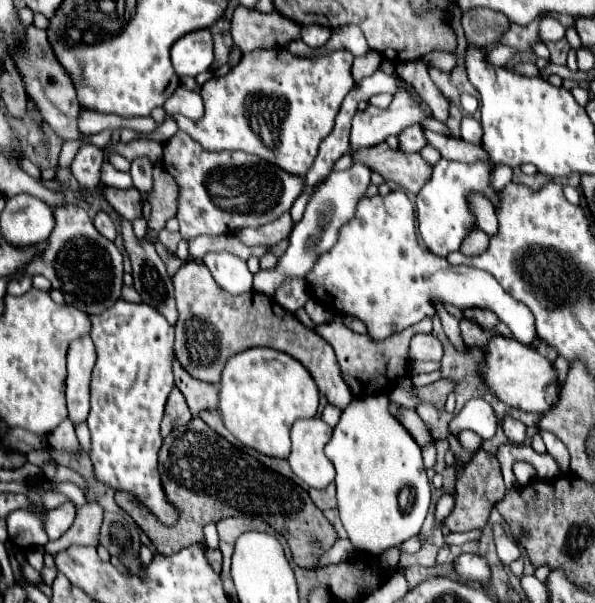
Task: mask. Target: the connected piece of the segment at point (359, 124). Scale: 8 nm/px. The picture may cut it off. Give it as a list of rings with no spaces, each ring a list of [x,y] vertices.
[[[383,59],[383,63],[381,63],[381,71],[385,71],[385,73],[387,73],[387,75],[393,75],[397,78],[399,78],[399,87],[397,87],[397,93],[395,93],[395,99],[393,99],[393,103],[391,103],[391,105],[389,105],[389,109],[379,109],[379,107],[375,107],[375,105],[367,105],[367,109],[365,109],[365,111],[357,111],[357,113],[355,113],[355,117],[353,117],[353,129],[351,129],[351,151],[355,151],[355,149],[361,149],[361,147],[373,147],[373,145],[377,145],[377,143],[383,143],[383,141],[385,141],[385,139],[387,139],[387,137],[389,137],[389,135],[397,135],[397,133],[399,133],[399,131],[403,131],[403,129],[407,129],[407,127],[411,127],[411,125],[421,125],[421,123],[423,123],[423,121],[425,121],[425,119],[429,119],[429,117],[431,117],[431,115],[429,115],[429,113],[427,113],[427,111],[425,111],[425,109],[421,109],[421,105],[419,105],[419,103],[417,103],[417,101],[415,101],[415,97],[413,97],[413,95],[411,95],[411,89],[409,89],[409,85],[407,85],[407,83],[403,83],[403,79],[401,79],[401,77],[398,77],[397,75],[397,71],[396,70],[396,64],[394,61],[389,61],[389,59]]]

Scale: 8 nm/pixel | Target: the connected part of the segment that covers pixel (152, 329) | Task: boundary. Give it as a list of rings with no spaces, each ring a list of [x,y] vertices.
[[[119,299],[107,311],[91,317],[91,339],[95,343],[97,361],[93,367],[93,379],[90,382],[89,431],[91,431],[91,461],[95,469],[95,477],[115,491],[129,491],[145,503],[159,521],[171,525],[177,519],[177,511],[167,503],[163,495],[163,487],[157,471],[157,453],[161,447],[159,425],[163,419],[165,403],[175,387],[173,377],[173,325],[163,319],[151,305],[147,303],[129,303]]]

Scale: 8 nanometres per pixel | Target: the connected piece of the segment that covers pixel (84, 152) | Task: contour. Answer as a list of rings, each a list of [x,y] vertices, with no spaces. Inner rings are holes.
[[[83,145],[71,163],[71,173],[83,189],[95,187],[99,183],[101,165],[103,165],[103,151],[95,145]]]

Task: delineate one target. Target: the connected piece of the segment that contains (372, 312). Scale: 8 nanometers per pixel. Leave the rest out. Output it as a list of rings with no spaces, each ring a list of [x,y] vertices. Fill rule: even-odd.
[[[391,191],[385,197],[375,195],[373,199],[363,197],[359,201],[355,219],[351,219],[351,223],[347,223],[347,227],[339,231],[339,243],[335,243],[331,251],[319,257],[313,271],[307,275],[307,283],[317,301],[321,303],[329,301],[329,305],[333,305],[337,311],[359,317],[367,325],[369,335],[373,339],[385,339],[387,335],[399,333],[405,327],[415,325],[425,317],[433,317],[435,315],[435,309],[431,305],[433,299],[455,305],[459,309],[469,309],[469,307],[489,309],[499,317],[499,321],[503,321],[509,327],[511,335],[519,343],[531,347],[533,341],[537,339],[533,313],[523,303],[513,299],[507,291],[503,291],[495,277],[491,277],[487,271],[481,271],[469,265],[449,265],[447,259],[437,257],[429,251],[423,251],[419,247],[417,237],[415,237],[413,205],[409,197],[405,195],[405,191]]]

